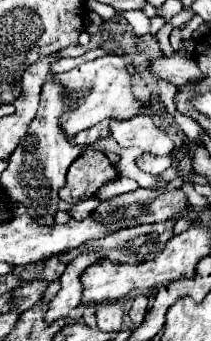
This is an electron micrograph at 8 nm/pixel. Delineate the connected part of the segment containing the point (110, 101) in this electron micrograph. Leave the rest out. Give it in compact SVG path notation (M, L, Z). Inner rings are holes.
M106 54L100 56L92 62L84 62L82 66L60 74L58 78L62 78L62 82L66 82L66 86L74 86L74 90L86 90L86 98L80 102L78 110L64 114L62 118L62 128L66 128L66 134L74 136L94 124L98 124L104 118L132 118L136 114L142 112L142 108L146 108L142 102L138 102L138 98L134 96L132 90L132 76L124 64L124 56L120 54Z

